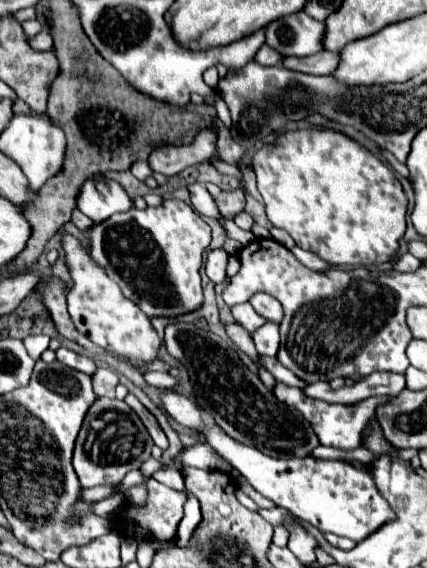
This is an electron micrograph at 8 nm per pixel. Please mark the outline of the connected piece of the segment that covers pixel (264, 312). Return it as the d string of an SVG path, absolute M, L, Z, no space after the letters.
M256 294L250 304L254 306L254 310L266 318L268 322L274 322L274 324L280 324L282 322L282 306L278 306L276 298L268 296L268 294Z

